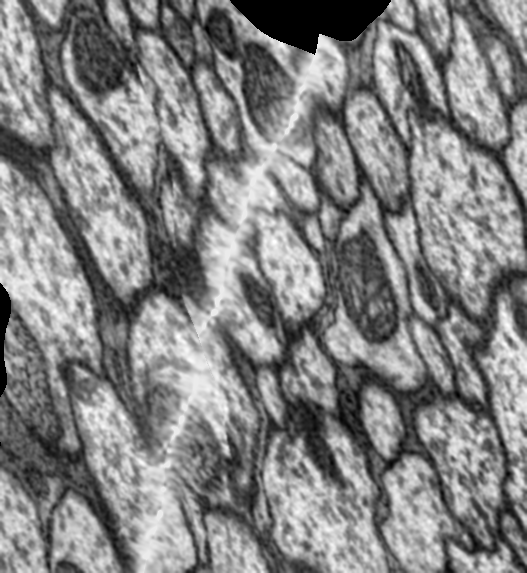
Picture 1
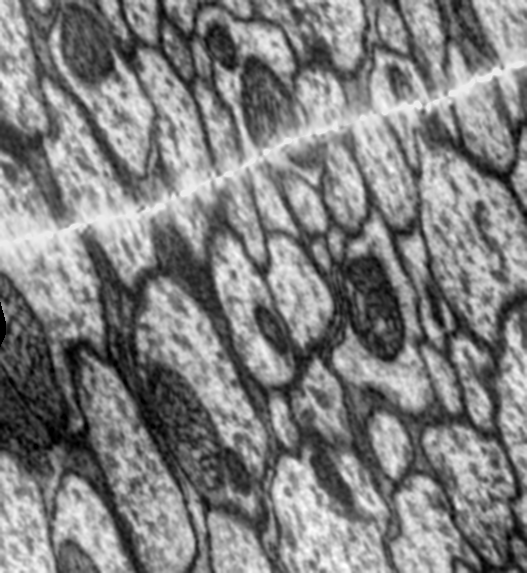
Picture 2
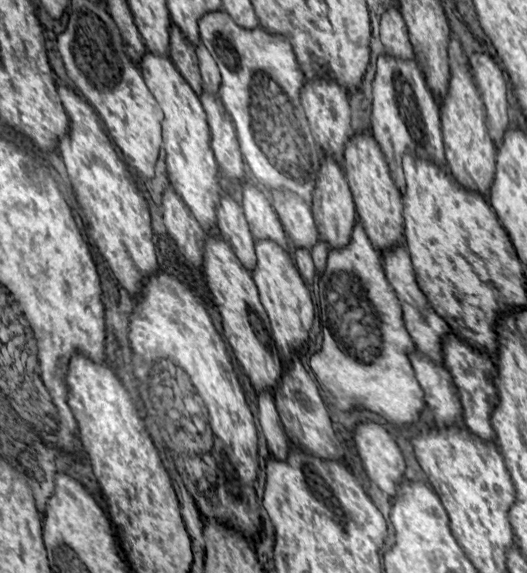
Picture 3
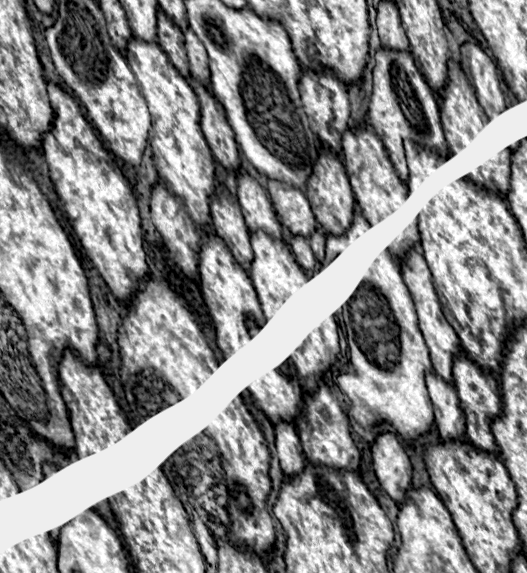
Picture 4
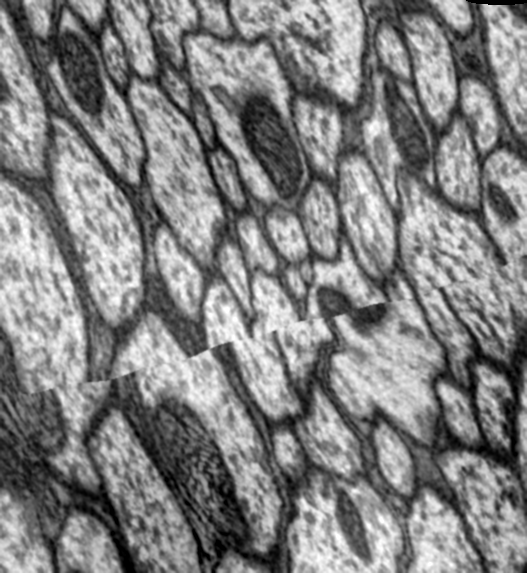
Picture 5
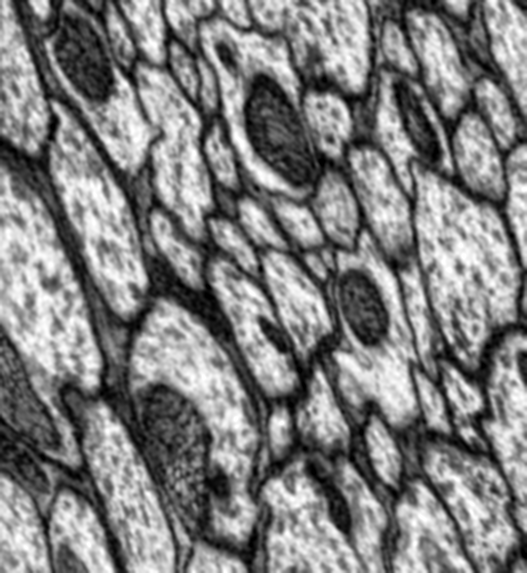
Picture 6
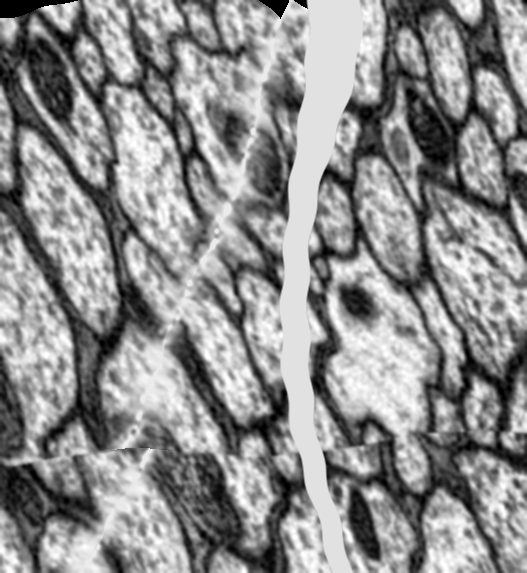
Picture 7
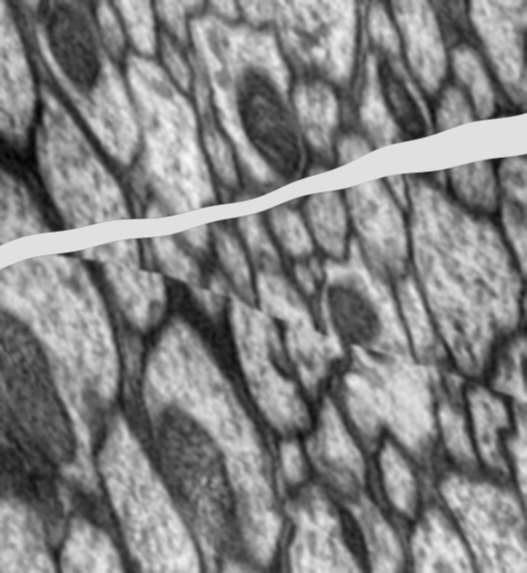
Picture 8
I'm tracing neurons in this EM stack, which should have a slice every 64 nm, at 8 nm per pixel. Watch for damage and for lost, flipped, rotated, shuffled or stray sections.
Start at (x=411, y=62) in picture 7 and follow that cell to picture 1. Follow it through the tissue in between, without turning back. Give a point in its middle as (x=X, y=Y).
(x=401, y=10)

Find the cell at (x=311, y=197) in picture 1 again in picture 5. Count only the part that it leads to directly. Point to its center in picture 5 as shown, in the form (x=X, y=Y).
(x=284, y=229)

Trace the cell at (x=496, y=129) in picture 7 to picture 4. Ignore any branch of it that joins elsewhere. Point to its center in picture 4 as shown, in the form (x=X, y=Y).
(x=475, y=61)

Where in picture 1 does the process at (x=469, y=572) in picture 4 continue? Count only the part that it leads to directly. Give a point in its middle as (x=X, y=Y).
(x=418, y=522)

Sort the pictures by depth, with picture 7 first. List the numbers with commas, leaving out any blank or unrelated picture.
7, 5, 8, 6, 4, 3, 2, 1

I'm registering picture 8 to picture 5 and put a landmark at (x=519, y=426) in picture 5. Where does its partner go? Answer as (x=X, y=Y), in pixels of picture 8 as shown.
(x=517, y=456)

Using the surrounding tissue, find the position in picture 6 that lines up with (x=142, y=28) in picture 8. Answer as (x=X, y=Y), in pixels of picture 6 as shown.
(x=153, y=42)

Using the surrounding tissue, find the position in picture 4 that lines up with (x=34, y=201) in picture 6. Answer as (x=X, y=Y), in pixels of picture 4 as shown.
(x=28, y=192)

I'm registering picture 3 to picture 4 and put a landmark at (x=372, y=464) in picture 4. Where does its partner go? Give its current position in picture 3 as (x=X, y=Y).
(x=358, y=458)

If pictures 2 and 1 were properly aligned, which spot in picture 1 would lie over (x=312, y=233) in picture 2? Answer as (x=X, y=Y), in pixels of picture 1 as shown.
(x=304, y=214)

